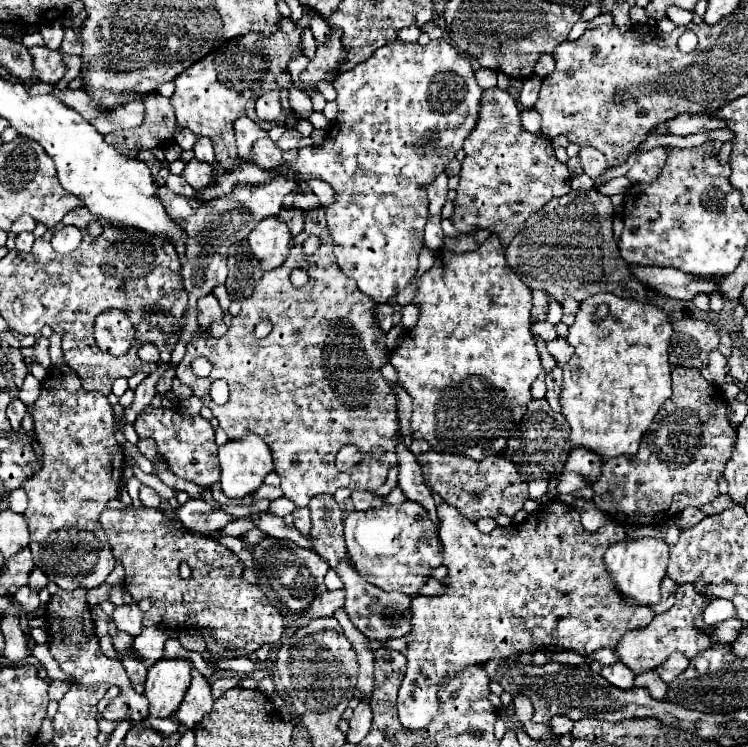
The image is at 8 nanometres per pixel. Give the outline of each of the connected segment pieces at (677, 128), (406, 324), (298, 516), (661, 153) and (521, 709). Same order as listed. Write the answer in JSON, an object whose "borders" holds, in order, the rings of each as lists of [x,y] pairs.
{"borders":[[[[678,115],[676,119],[668,119],[664,125],[668,135],[690,135],[700,131],[724,129],[724,123],[720,123],[716,115]]],[[[406,305],[406,307],[402,307],[402,327],[404,329],[412,329],[414,325],[416,325],[416,321],[418,321],[418,311],[416,311],[416,307],[414,305]]],[[[308,507],[294,509],[292,517],[294,517],[294,527],[296,527],[296,529],[298,529],[302,535],[308,535],[308,531],[310,531],[310,527],[312,527],[312,523],[310,523],[310,511],[308,511]]],[[[658,147],[658,149],[650,149],[646,153],[642,153],[636,161],[636,165],[626,173],[630,183],[654,183],[662,171],[662,167],[666,165],[668,159],[668,149],[666,147]]],[[[526,695],[514,697],[514,707],[516,707],[516,719],[520,723],[528,723],[532,719],[534,709],[532,709],[532,703],[530,703],[530,699]]]]}

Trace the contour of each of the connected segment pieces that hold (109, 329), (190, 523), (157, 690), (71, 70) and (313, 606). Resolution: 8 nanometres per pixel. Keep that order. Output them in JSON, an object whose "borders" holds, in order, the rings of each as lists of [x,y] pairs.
{"borders":[[[[108,309],[96,317],[94,337],[100,349],[110,355],[124,355],[136,341],[136,329],[120,309]]],[[[188,499],[182,507],[174,511],[174,519],[190,533],[214,535],[226,523],[234,521],[232,515],[226,515],[222,509],[210,507],[204,499]]],[[[160,659],[148,669],[144,695],[150,701],[152,717],[172,717],[176,713],[176,709],[180,707],[180,703],[190,687],[190,669],[192,669],[192,665],[186,659]]],[[[62,52],[64,63],[68,67],[68,71],[66,75],[56,84],[59,90],[65,89],[68,82],[72,81],[76,77],[78,77],[81,68],[82,68],[82,58],[66,55],[66,53]]],[[[324,591],[320,593],[320,597],[316,595],[314,601],[310,603],[310,607],[298,617],[296,621],[296,629],[306,627],[310,619],[318,619],[318,617],[330,617],[334,615],[336,609],[340,609],[344,605],[344,591]]]]}

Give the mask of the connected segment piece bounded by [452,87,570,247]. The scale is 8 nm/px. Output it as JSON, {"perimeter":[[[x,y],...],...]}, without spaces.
{"perimeter":[[[498,87],[484,89],[482,101],[480,101],[480,111],[478,111],[478,121],[474,131],[468,135],[464,141],[464,151],[466,157],[462,161],[462,171],[460,171],[460,185],[458,185],[458,197],[454,201],[454,227],[462,233],[468,233],[472,227],[478,229],[488,229],[496,233],[502,241],[504,247],[512,241],[512,237],[524,227],[526,219],[540,211],[552,197],[566,195],[570,191],[570,171],[568,165],[558,161],[554,155],[554,147],[544,135],[532,135],[522,127],[520,121],[520,109],[514,101],[514,97],[508,91],[502,91]]]}

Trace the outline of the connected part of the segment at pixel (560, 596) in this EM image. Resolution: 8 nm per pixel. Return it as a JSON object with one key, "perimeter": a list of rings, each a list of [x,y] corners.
{"perimeter":[[[442,501],[436,511],[438,535],[444,543],[444,565],[448,567],[448,577],[444,579],[448,589],[440,597],[412,597],[412,631],[408,635],[386,641],[368,639],[372,651],[390,647],[408,657],[408,673],[398,691],[398,715],[406,729],[424,729],[430,725],[440,711],[440,687],[466,667],[484,665],[490,659],[518,657],[522,653],[534,655],[546,647],[578,653],[594,653],[602,647],[614,649],[626,631],[646,627],[654,617],[650,607],[628,603],[626,597],[616,591],[604,567],[604,551],[612,543],[626,539],[626,531],[618,523],[608,523],[608,529],[586,533],[580,523],[580,513],[572,505],[546,501],[522,523],[496,527],[484,535],[470,519],[456,511],[454,505]]]}

